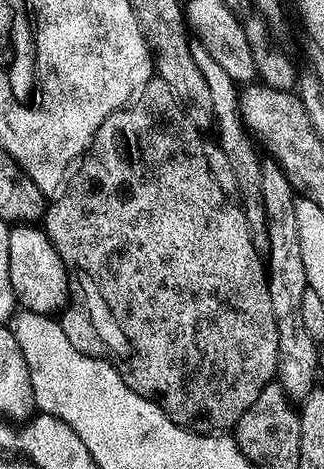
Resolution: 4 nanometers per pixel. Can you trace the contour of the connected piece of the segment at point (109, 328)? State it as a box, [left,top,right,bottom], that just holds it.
[41,74,277,434]

